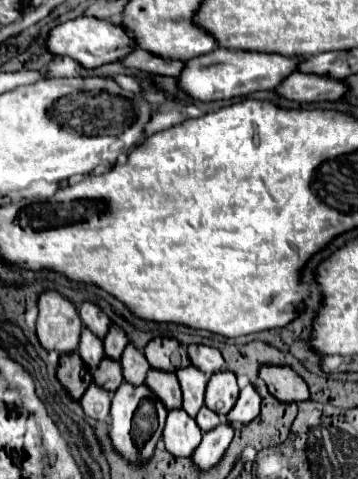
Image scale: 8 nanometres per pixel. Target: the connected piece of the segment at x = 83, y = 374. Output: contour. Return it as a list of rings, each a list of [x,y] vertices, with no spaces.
[[[74,351],[74,353],[60,355],[58,379],[68,389],[70,397],[78,401],[84,395],[84,391],[88,389],[88,385],[90,385],[92,373],[90,373],[88,365],[80,359],[80,355]]]

